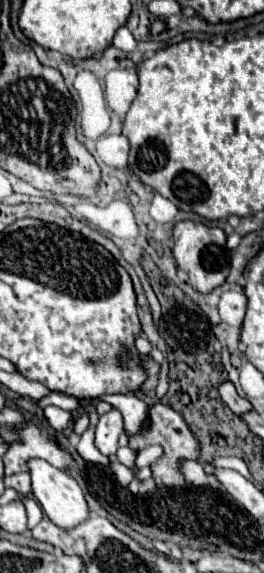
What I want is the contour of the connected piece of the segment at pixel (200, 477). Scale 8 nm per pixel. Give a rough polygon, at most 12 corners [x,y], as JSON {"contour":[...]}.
{"contour":[[183,461],[187,481],[197,487],[219,487],[215,475],[205,473],[201,463]]}

